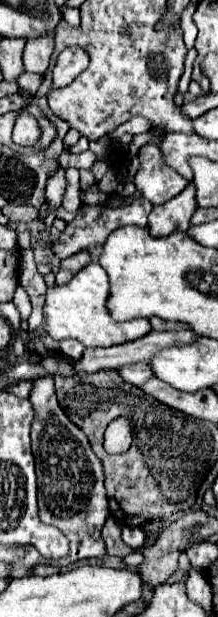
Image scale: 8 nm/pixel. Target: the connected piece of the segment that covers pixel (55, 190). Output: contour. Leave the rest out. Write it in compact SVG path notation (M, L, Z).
M59 168L59 172L49 178L47 190L45 190L45 198L47 198L47 202L49 202L53 208L57 208L57 206L61 204L63 194L65 194L65 186L67 186L67 182L65 182L65 170Z

